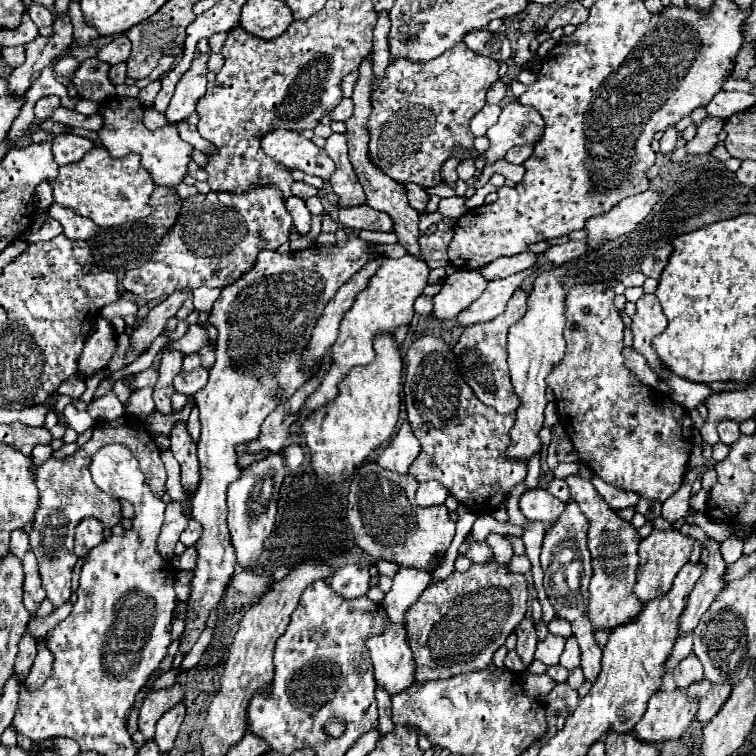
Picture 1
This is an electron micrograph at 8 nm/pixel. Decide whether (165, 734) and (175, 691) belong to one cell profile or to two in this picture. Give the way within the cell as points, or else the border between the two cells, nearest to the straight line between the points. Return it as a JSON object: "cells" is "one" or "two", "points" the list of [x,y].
{"cells":"two","points":[[153,740],[155,728],[160,717],[169,710],[172,710],[172,707],[182,703]]}

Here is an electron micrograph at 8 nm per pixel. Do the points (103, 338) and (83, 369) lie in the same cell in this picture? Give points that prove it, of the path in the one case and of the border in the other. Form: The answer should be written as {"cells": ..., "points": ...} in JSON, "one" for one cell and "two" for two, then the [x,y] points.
{"cells":"one","points":[[97,351]]}

